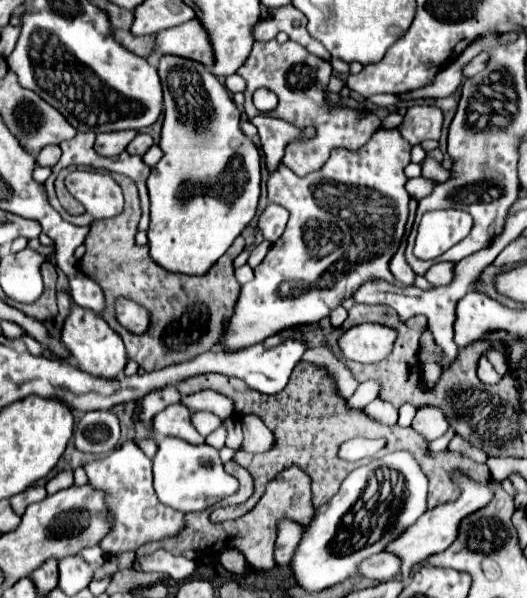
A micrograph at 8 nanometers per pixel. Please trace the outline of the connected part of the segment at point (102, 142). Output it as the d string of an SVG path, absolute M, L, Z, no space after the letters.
M120 130L120 132L112 132L112 134L98 134L96 136L96 152L102 156L116 156L120 152L126 150L128 142L136 136L136 130Z

